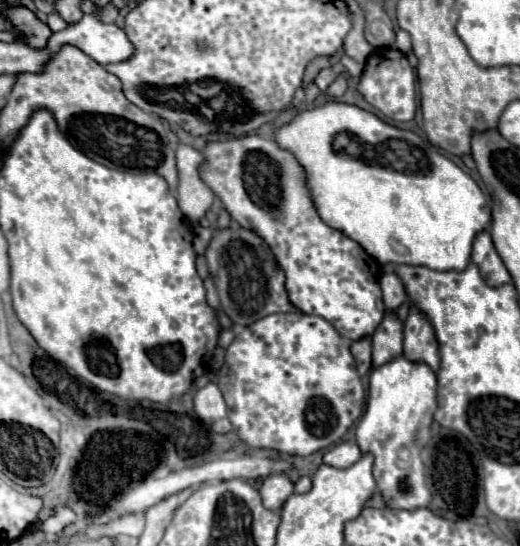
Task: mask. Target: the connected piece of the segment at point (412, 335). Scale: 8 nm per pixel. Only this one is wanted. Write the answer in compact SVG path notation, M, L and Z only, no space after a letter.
M411 307L403 327L403 357L413 363L427 363L433 371L439 369L439 351L433 327L415 307Z

